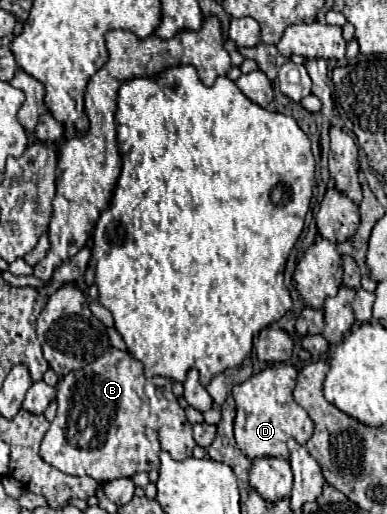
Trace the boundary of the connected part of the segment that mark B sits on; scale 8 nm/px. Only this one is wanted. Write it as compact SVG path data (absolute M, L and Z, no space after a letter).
M113 347L101 359L89 363L79 371L71 371L59 381L57 405L57 417L51 421L51 429L41 441L41 459L67 475L89 475L99 483L119 477L133 477L137 471L149 473L151 469L157 469L161 449L169 451L173 459L181 461L185 457L191 457L195 447L191 423L187 421L185 411L179 407L177 397L171 391L171 379L159 375L145 378L142 363L133 359L129 353Z

